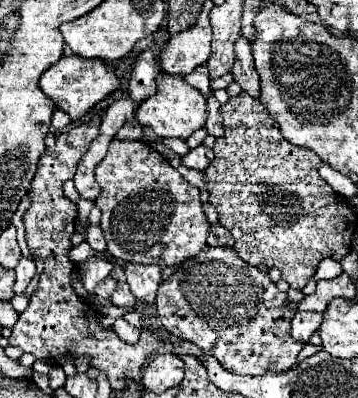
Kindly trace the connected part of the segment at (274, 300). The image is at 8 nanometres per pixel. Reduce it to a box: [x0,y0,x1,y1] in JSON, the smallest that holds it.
[155,247,305,375]

